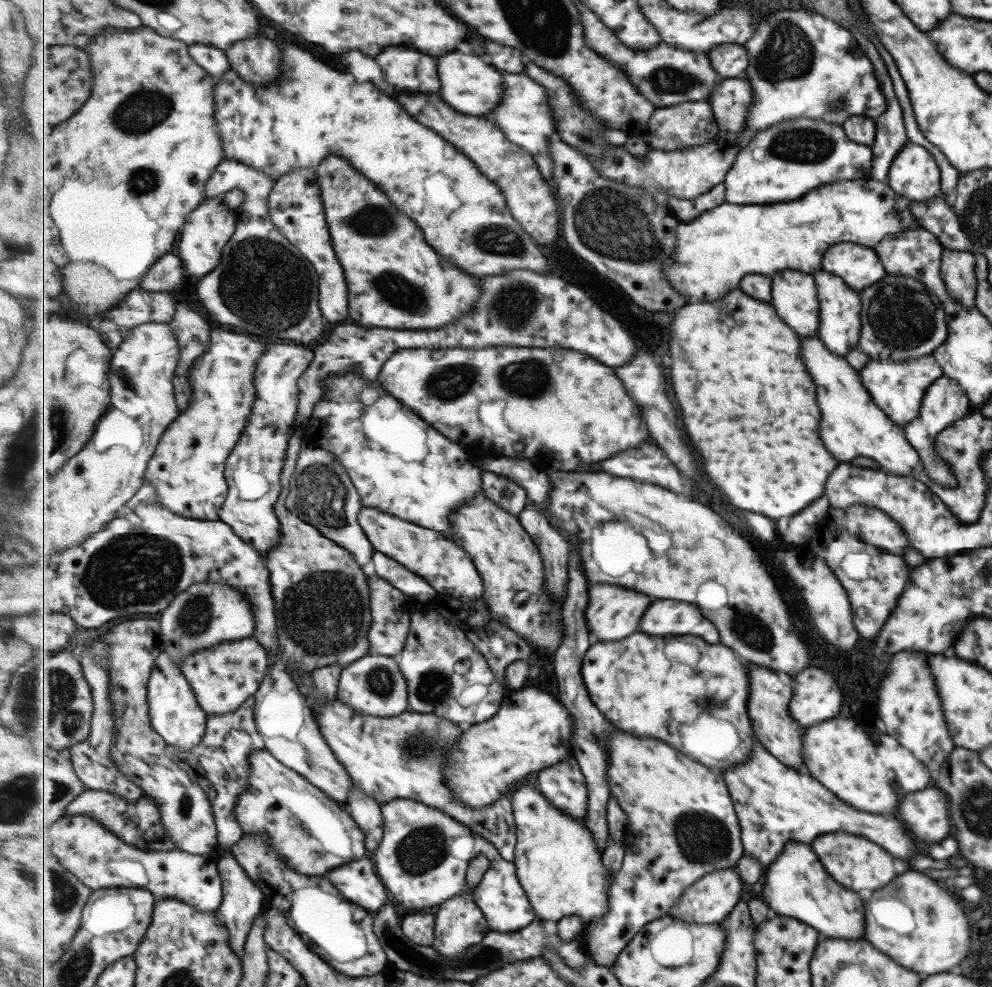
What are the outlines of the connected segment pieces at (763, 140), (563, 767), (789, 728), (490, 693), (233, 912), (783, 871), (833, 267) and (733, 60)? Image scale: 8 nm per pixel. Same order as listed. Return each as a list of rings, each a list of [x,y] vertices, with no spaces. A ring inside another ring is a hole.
[[[794,118],[757,133],[749,146],[743,147],[728,172],[726,202],[738,205],[764,205],[797,200],[821,184],[868,178],[871,149],[853,142],[844,129],[833,122]]]
[[[575,757],[541,770],[537,787],[549,802],[573,818],[586,820],[589,815],[590,792],[586,776]]]
[[[748,663],[749,678],[751,678],[750,695],[748,702],[749,716],[756,732],[757,740],[761,741],[773,756],[791,768],[801,771],[801,774],[809,775],[809,771],[803,761],[803,731],[801,724],[792,717],[791,702],[794,695],[793,683],[783,674],[767,667]]]
[[[437,603],[426,610],[412,613],[412,624],[404,652],[398,656],[401,670],[408,679],[409,710],[421,714],[437,714],[451,722],[472,725],[488,721],[500,712],[509,691],[489,666],[486,656],[478,650],[467,631],[454,626],[438,610]]]
[[[233,852],[219,856],[217,861],[224,883],[224,901],[216,912],[223,916],[226,928],[230,931],[232,941],[229,942],[229,946],[237,952],[237,955],[243,956],[248,935],[253,929],[255,919],[262,914],[262,911],[269,906],[270,902],[267,901],[267,896],[262,888],[257,886],[255,881],[248,875],[248,872],[242,868]]]
[[[793,842],[785,845],[784,852],[780,854],[770,865],[764,866],[761,880],[764,887],[760,897],[772,908],[773,913],[800,920],[802,923],[809,924],[810,928],[817,930],[820,938],[839,938],[841,940],[853,940],[863,936],[863,906],[861,900],[855,892],[841,888],[817,862],[815,854],[807,844]]]
[[[857,244],[833,245],[833,250],[825,254],[825,266],[820,266],[820,270],[838,275],[859,292],[885,275],[874,250]]]
[[[741,43],[719,45],[707,53],[716,71],[724,78],[744,77],[751,65],[751,53],[748,47]]]

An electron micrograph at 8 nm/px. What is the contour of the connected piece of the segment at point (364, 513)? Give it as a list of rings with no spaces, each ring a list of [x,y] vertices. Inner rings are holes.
[[[370,506],[361,509],[359,523],[377,551],[398,560],[415,574],[427,579],[439,594],[466,599],[481,599],[486,595],[484,578],[471,555],[442,532],[419,526]]]

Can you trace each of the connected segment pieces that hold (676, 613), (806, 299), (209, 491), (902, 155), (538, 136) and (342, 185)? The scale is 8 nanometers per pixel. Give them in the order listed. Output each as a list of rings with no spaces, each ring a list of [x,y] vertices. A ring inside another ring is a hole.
[[[653,602],[653,608],[649,608],[649,614],[645,614],[645,622],[641,622],[641,630],[653,636],[693,634],[705,638],[711,644],[719,642],[719,630],[715,628],[715,624],[707,620],[701,610],[689,602]]]
[[[780,270],[772,275],[772,300],[777,312],[801,336],[819,336],[819,295],[814,274]]]
[[[213,328],[208,351],[194,360],[190,368],[190,383],[193,389],[188,409],[180,413],[169,425],[160,440],[156,454],[148,465],[145,475],[153,487],[157,487],[160,503],[173,514],[183,518],[203,521],[219,521],[220,511],[230,492],[226,469],[233,450],[237,448],[244,430],[248,428],[255,410],[256,368],[259,360],[268,351],[267,341],[253,339],[245,334],[235,334],[233,328]]]
[[[907,141],[888,168],[886,184],[913,203],[928,202],[939,191],[939,168],[931,154],[920,145]]]
[[[524,72],[505,74],[504,78],[505,86],[509,86],[509,92],[505,92],[503,104],[497,106],[497,110],[493,110],[489,117],[504,131],[511,142],[528,150],[536,159],[542,174],[551,179],[555,170],[551,144],[553,138],[559,135],[559,126],[556,126],[555,114],[552,114],[553,106],[549,103],[548,90]]]
[[[335,155],[326,158],[316,168],[316,172],[333,247],[344,266],[348,281],[351,320],[363,324],[364,327],[399,326],[401,330],[427,330],[447,326],[449,322],[459,320],[463,314],[475,312],[475,302],[480,300],[483,290],[480,280],[461,270],[459,266],[451,266],[451,262],[443,260],[444,255],[439,254],[427,241],[421,228],[399,206],[395,206],[392,199],[376,183],[371,182],[346,158]]]

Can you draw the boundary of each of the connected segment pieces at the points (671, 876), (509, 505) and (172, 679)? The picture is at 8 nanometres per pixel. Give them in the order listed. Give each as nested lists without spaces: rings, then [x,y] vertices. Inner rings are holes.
[[[615,730],[607,740],[610,763],[606,777],[612,796],[629,816],[626,833],[626,855],[619,872],[613,875],[611,909],[600,925],[595,925],[586,936],[586,947],[598,966],[612,968],[619,954],[637,937],[649,922],[665,917],[684,892],[707,874],[717,870],[736,868],[744,855],[742,826],[727,787],[723,772],[699,764],[685,756],[672,744],[653,737],[633,736]]]
[[[493,470],[484,471],[483,489],[487,497],[513,515],[519,516],[523,513],[530,502],[525,488]]]
[[[163,652],[158,656],[148,689],[153,729],[168,744],[184,752],[192,752],[204,740],[205,732],[208,729],[208,714],[198,702],[196,691],[193,690],[180,665],[172,661],[172,655]]]

